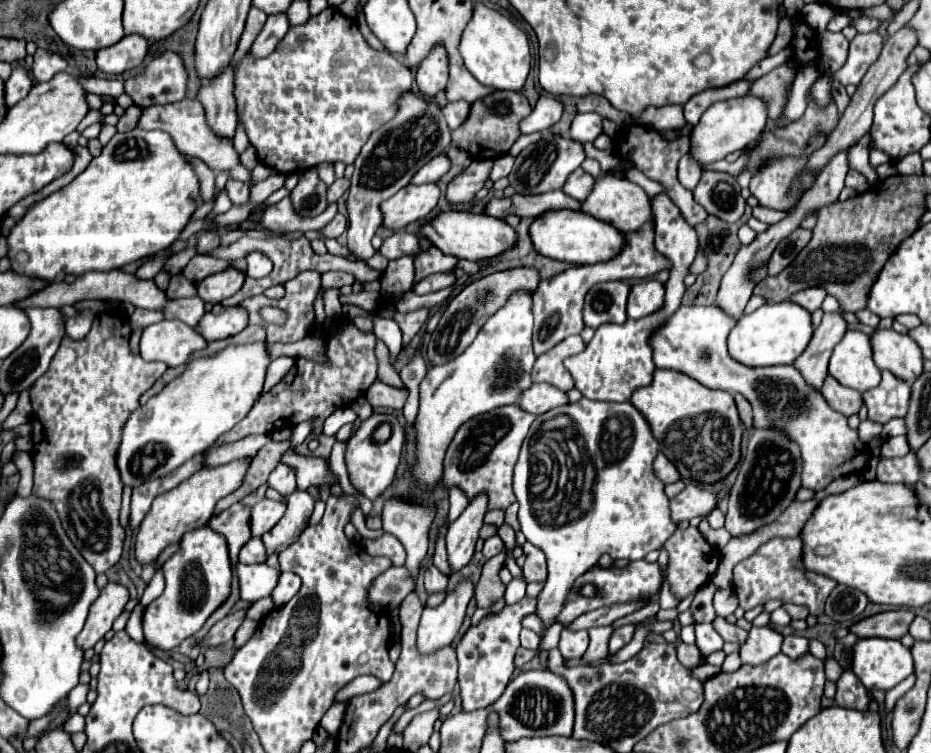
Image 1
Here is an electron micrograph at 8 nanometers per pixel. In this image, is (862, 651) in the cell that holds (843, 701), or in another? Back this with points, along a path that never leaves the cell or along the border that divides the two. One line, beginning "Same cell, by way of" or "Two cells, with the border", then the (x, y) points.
Two cells, with the border (850, 663), (852, 664), (852, 671), (854, 671), (855, 676), (858, 677), (868, 691)

